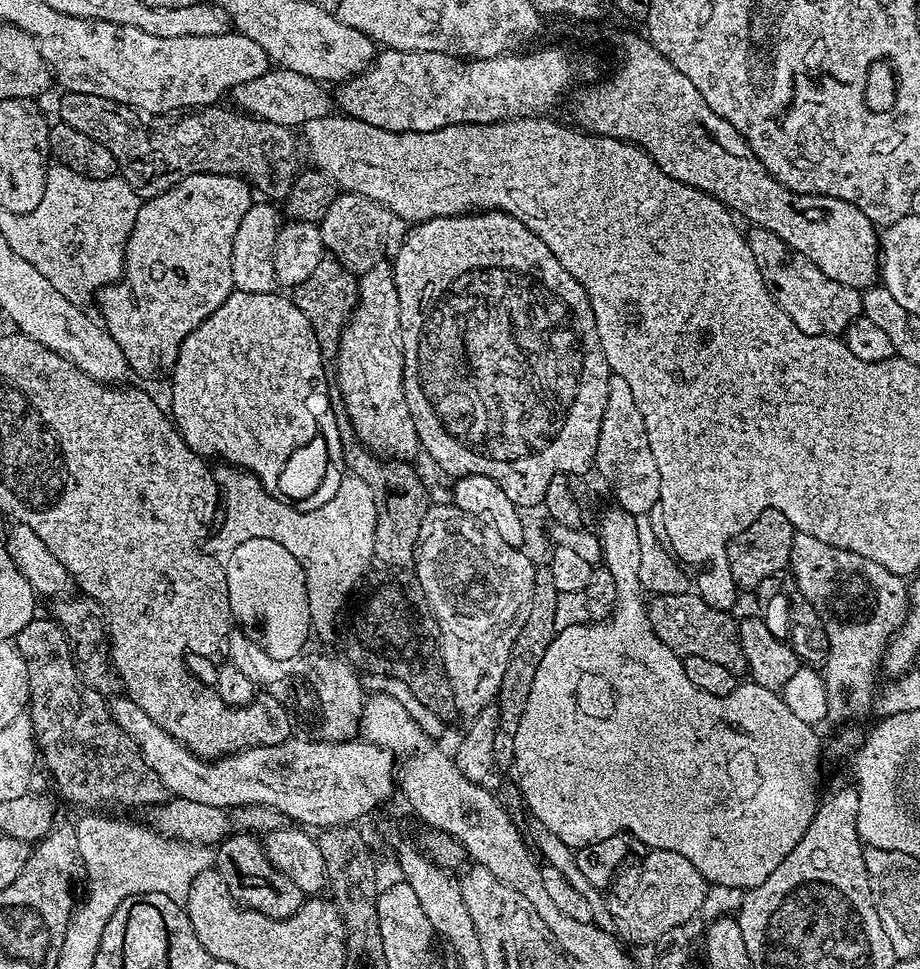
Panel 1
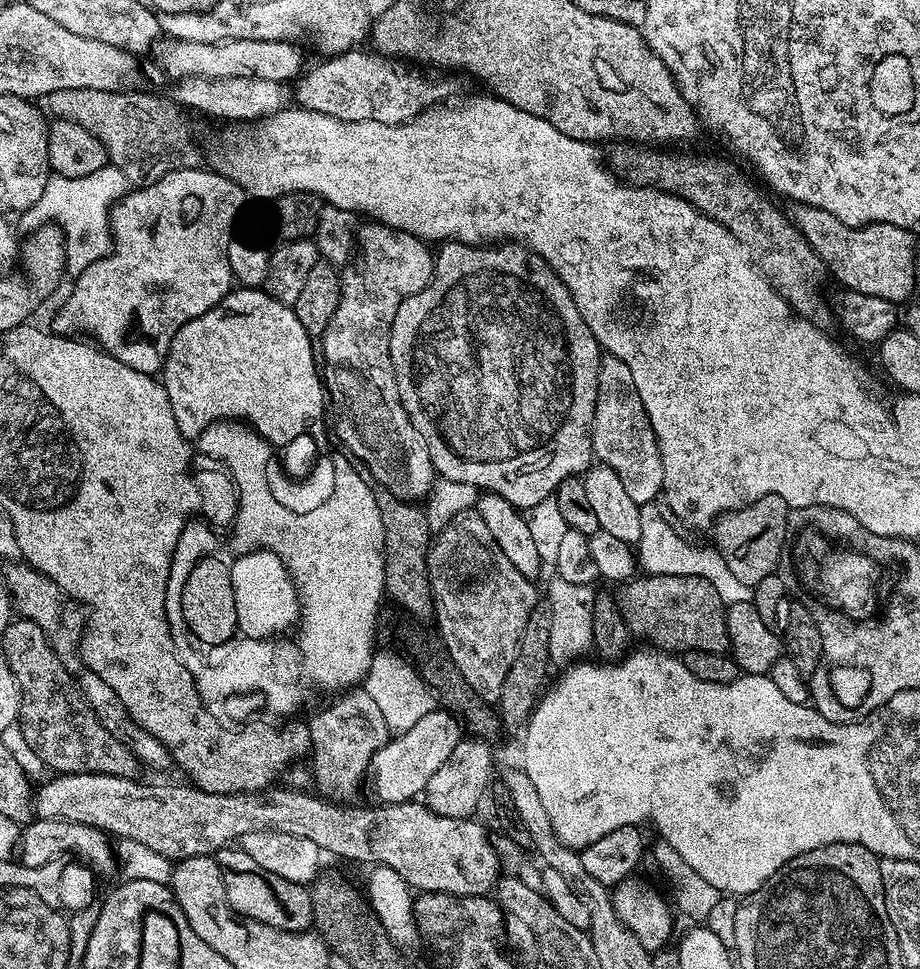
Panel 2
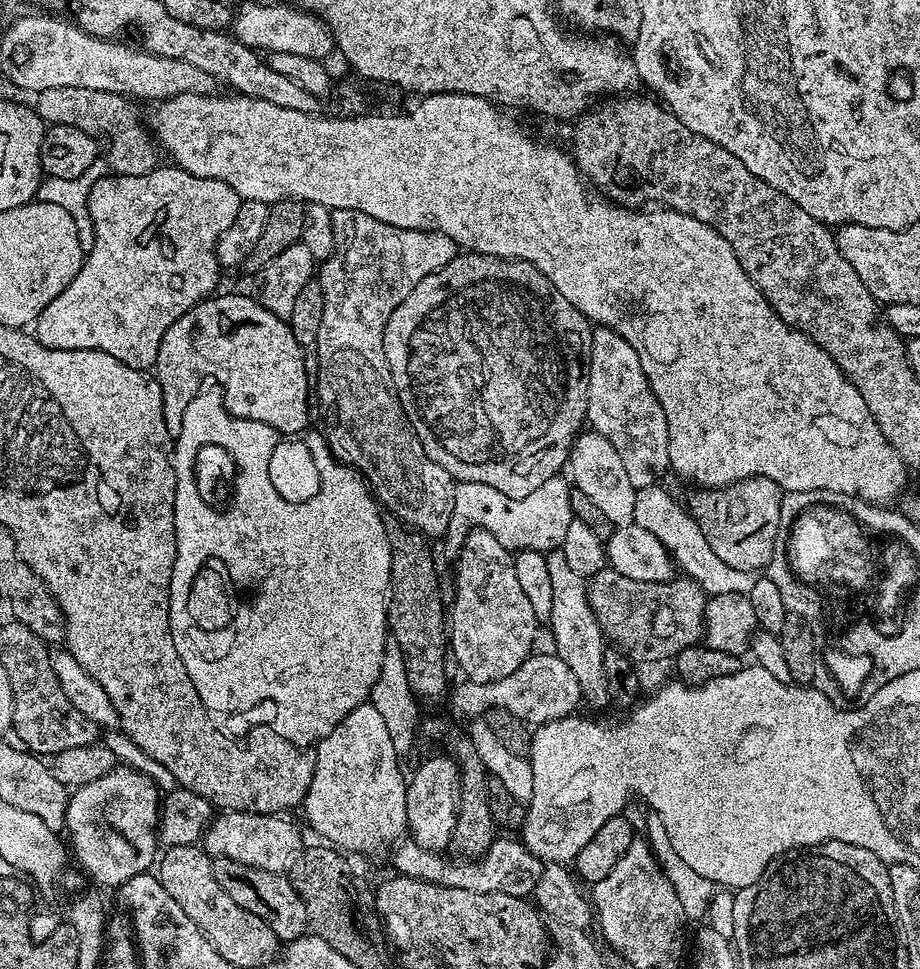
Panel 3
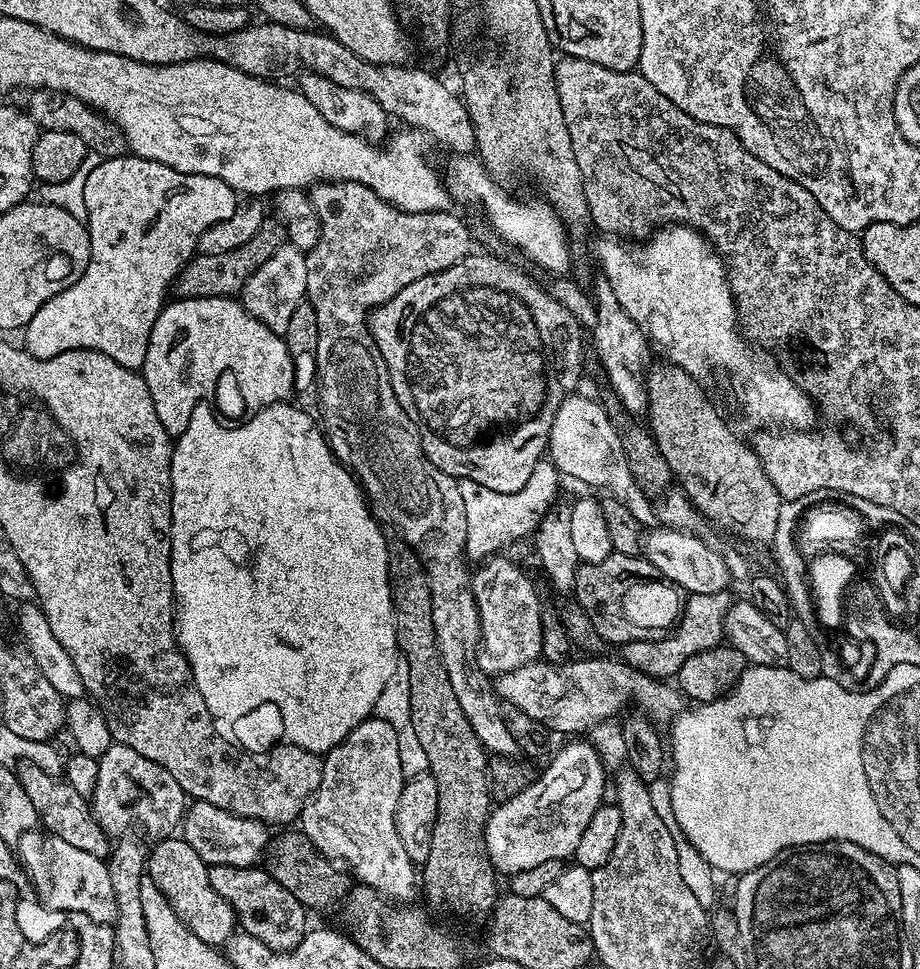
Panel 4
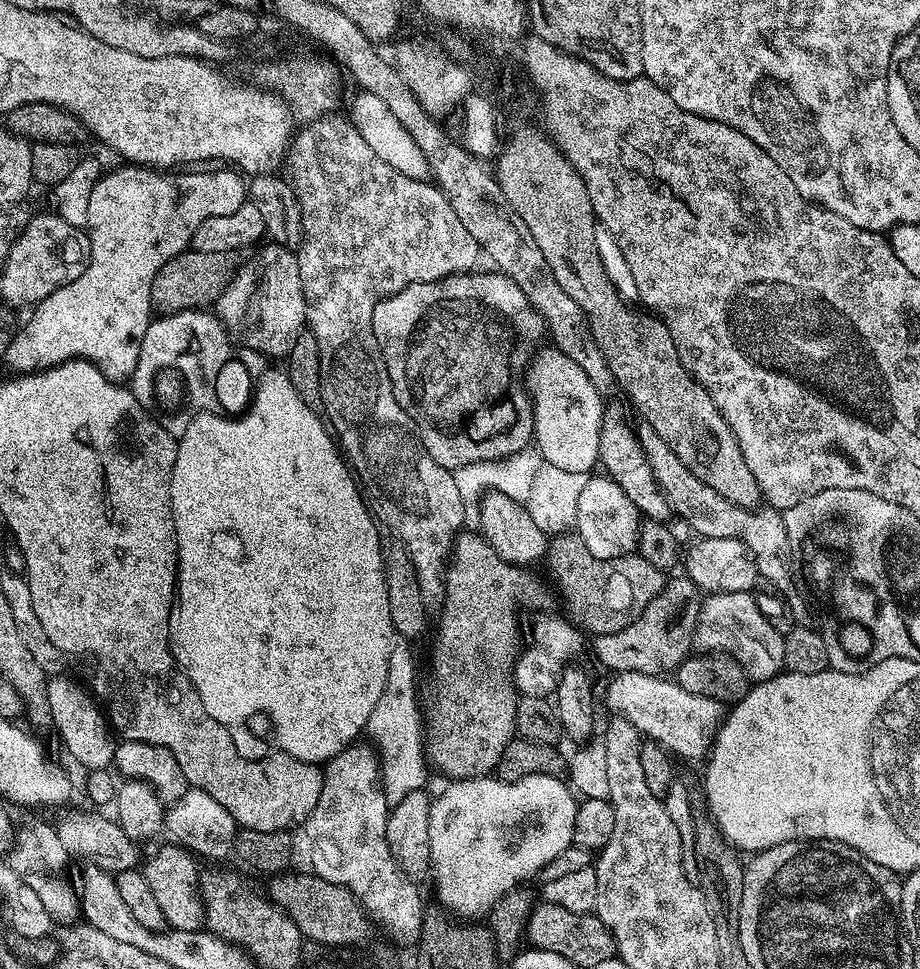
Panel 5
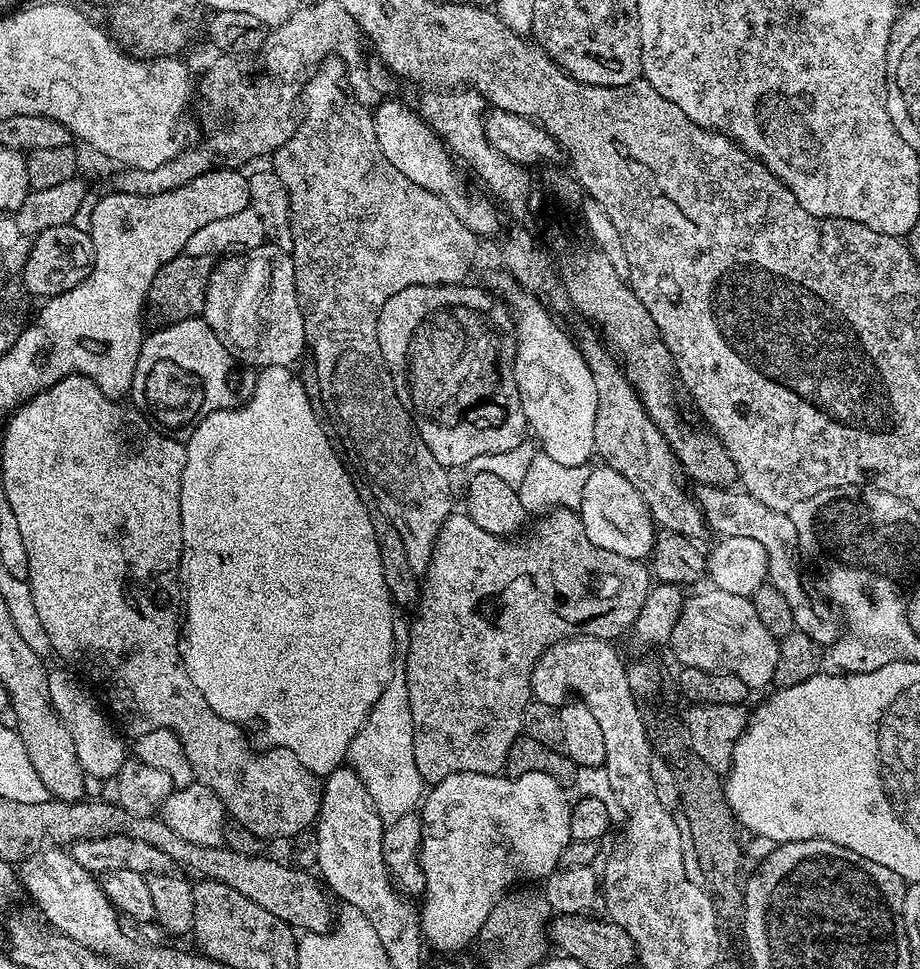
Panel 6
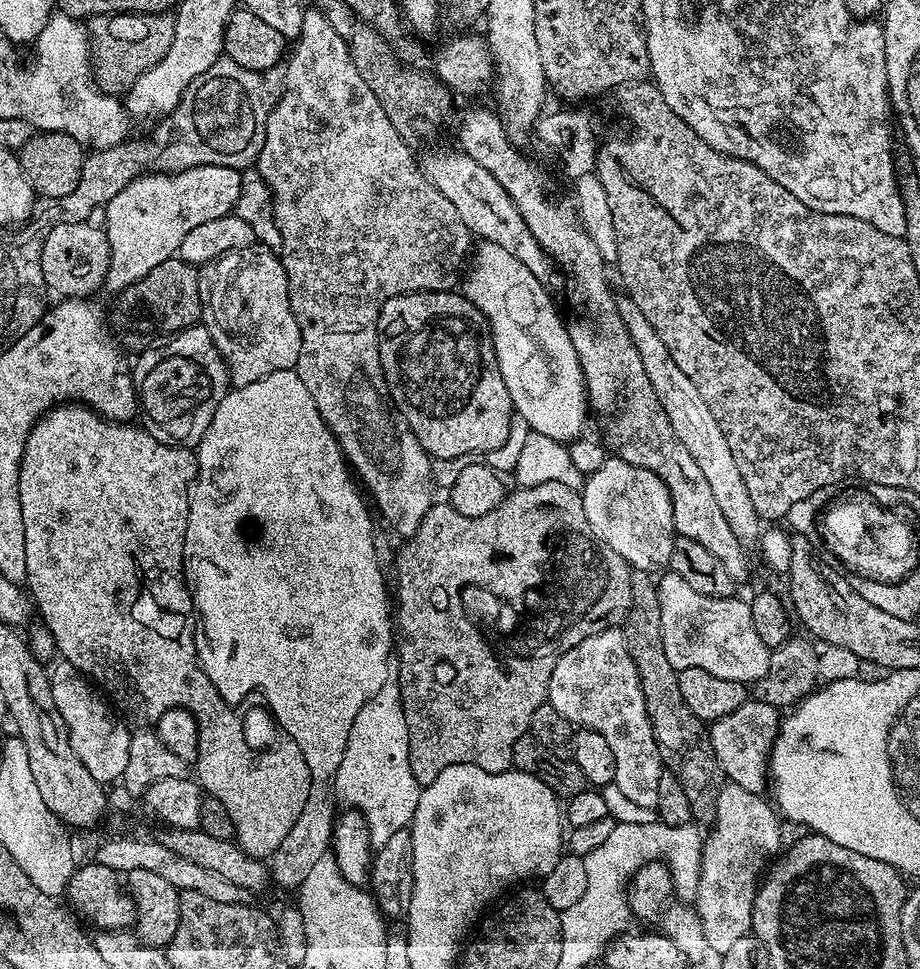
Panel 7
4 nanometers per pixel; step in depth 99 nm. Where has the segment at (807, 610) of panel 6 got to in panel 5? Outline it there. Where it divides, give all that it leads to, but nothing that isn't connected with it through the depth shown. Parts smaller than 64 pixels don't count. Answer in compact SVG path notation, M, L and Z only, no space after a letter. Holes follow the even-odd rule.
M640 422L635 425L634 433L646 456L646 462L652 471L652 477L656 479L656 485L666 498L669 509L676 512L696 531L695 535L700 538L731 538L738 540L756 564L756 571L761 581L769 580L771 587L789 605L801 603L802 592L796 586L794 575L794 557L790 551L790 541L786 520L776 510L749 510L738 508L726 502L722 494L713 490L704 477L692 472L689 465L675 452L658 438L658 430L654 430L648 424Z

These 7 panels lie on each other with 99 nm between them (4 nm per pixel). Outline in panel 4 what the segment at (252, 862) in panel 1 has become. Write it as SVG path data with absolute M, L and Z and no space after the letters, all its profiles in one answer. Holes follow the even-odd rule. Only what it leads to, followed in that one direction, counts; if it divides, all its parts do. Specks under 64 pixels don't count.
M213 864L208 873L210 886L214 886L214 890L218 890L218 894L222 894L222 898L226 898L226 902L230 902L230 906L236 911L239 927L258 938L258 942L266 942L266 946L279 952L289 952L291 948L298 946L298 942L302 942L302 938L310 930L309 913L304 905L263 867L243 868Z

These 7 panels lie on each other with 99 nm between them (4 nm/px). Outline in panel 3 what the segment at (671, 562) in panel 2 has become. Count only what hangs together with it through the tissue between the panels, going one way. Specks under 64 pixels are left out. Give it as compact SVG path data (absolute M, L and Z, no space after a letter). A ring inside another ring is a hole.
M655 484L637 491L633 523L642 526L643 529L650 530L659 541L662 541L668 552L673 556L673 561L677 564L677 567L687 577L698 581L707 595L716 595L718 593L742 593L748 595L756 577L755 573L738 570L726 564L722 558L719 558L718 554L711 549L710 542L706 541L705 534L702 533L701 527L698 526L691 513L682 504L680 506L675 498L662 486L664 485Z

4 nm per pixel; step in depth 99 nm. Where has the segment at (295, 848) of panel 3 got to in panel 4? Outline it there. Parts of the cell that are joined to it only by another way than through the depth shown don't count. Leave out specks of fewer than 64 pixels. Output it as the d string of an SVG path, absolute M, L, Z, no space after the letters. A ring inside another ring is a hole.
M197 800L187 805L182 821L182 838L206 865L257 867L265 859L270 843L269 825L254 818L242 818L210 802Z

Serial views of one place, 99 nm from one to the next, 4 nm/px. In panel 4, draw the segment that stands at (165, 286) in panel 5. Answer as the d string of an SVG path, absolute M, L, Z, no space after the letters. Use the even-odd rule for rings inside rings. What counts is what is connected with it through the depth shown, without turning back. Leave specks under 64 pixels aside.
M265 218L258 234L246 242L246 246L238 246L238 250L230 250L226 254L199 254L189 260L188 265L176 275L174 292L179 299L186 298L214 298L215 296L239 297L244 291L246 282L265 264L269 258L274 258L277 250L288 243L286 226L275 218Z

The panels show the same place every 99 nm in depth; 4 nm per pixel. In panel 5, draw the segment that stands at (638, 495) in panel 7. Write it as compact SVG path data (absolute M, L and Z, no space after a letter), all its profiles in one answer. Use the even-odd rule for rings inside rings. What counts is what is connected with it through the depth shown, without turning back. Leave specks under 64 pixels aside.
M593 475L582 488L578 496L578 518L575 535L581 544L594 554L594 558L609 560L635 553L640 538L642 513L636 509L634 502L622 494L622 490L607 475Z

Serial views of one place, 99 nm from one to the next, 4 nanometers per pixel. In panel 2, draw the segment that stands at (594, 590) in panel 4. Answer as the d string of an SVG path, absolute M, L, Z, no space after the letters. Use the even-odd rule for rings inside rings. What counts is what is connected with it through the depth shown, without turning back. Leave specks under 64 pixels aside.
M640 574L621 583L619 588L620 592L615 593L618 610L629 633L633 637L641 636L645 645L669 654L690 650L729 651L726 605L706 578Z

